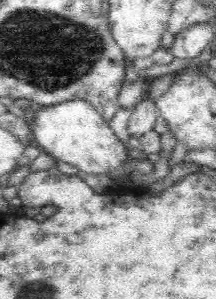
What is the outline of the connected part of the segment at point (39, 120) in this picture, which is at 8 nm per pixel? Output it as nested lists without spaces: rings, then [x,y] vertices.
[[[81,98],[41,108],[34,118],[32,140],[39,150],[51,155],[56,163],[69,164],[80,173],[110,177],[110,173],[128,163],[128,148],[117,138],[98,110]]]

